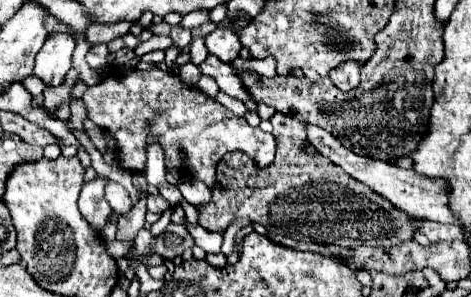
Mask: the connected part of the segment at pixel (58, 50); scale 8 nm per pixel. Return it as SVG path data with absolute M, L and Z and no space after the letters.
M53 33L41 47L35 59L33 73L49 85L61 85L67 71L71 69L71 55L75 39L69 33Z

